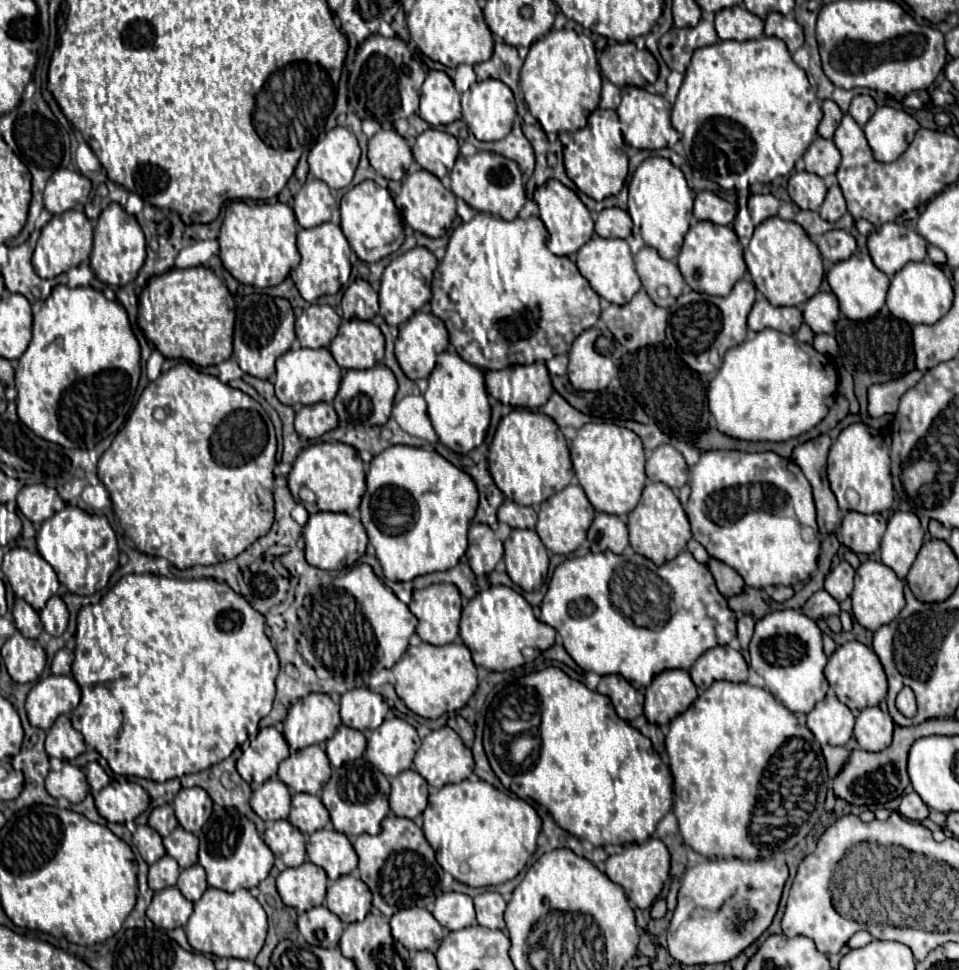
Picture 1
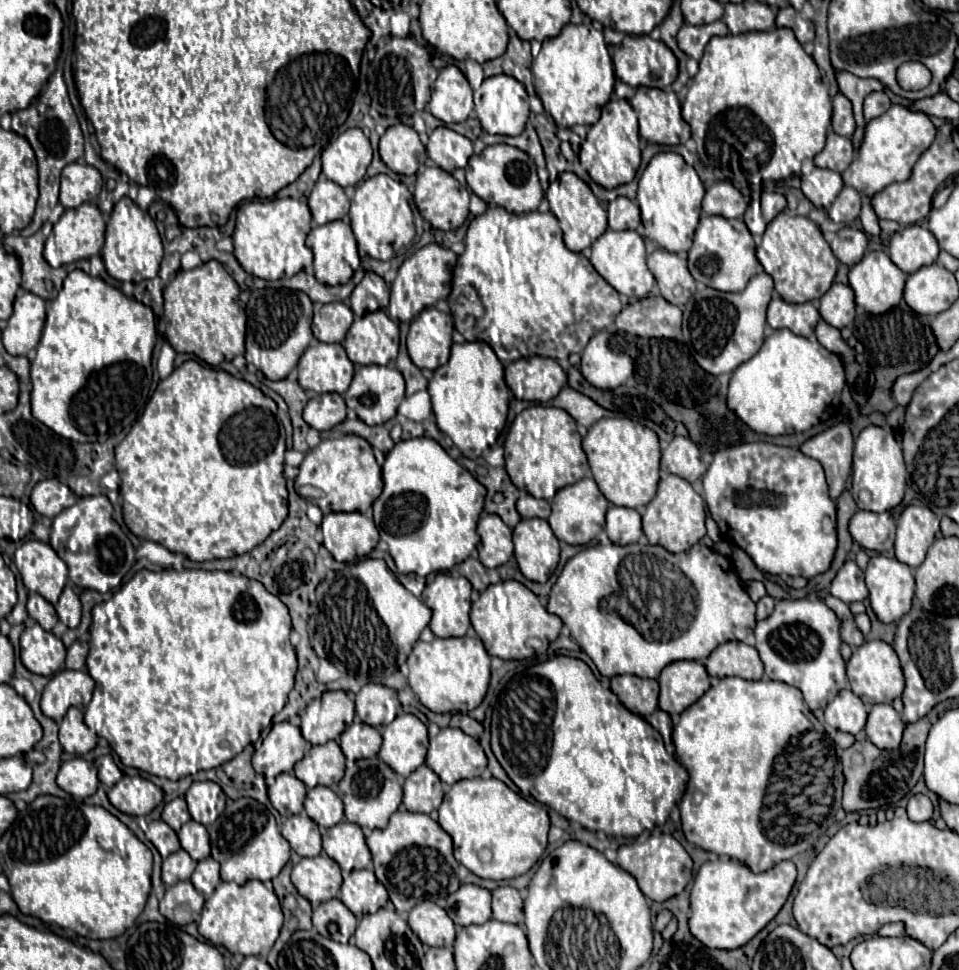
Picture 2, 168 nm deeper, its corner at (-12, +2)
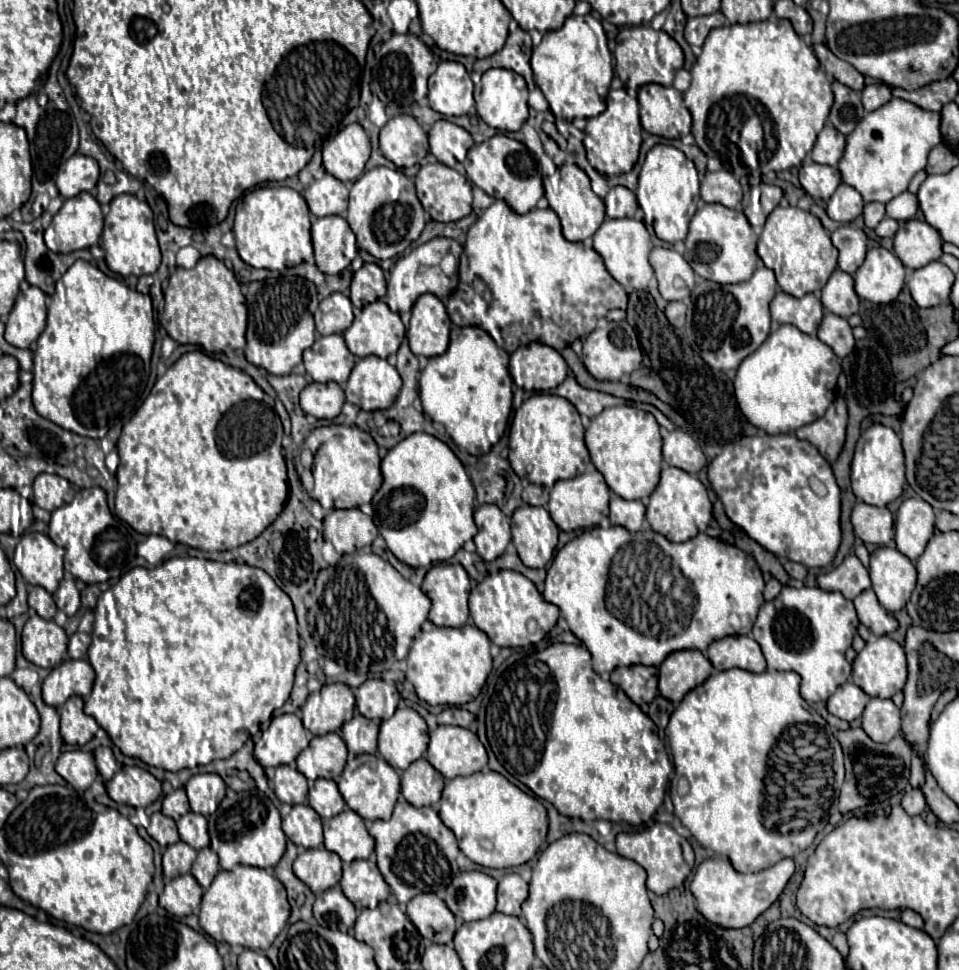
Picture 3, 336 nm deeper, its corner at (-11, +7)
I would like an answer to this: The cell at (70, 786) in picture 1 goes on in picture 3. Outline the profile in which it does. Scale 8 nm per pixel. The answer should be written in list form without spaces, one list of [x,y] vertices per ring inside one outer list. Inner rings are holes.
[[[85,751],[61,753],[59,761],[55,763],[55,771],[77,791],[87,791],[99,775],[93,753],[85,753]]]

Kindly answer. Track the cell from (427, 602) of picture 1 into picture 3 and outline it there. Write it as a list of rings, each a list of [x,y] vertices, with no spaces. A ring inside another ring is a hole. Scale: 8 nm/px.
[[[439,563],[425,575],[421,591],[431,599],[429,619],[437,627],[461,627],[469,617],[469,575],[461,565]]]

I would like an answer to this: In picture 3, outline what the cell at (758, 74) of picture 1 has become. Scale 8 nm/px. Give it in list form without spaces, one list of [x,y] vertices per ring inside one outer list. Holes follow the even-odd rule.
[[[767,19],[713,29],[691,69],[691,87],[683,95],[683,101],[693,117],[691,133],[699,149],[707,157],[719,159],[723,169],[739,177],[739,167],[745,167],[745,173],[753,169],[739,141],[735,141],[751,119],[759,119],[763,129],[761,139],[757,139],[761,145],[755,143],[755,147],[749,147],[749,151],[761,149],[761,159],[755,159],[759,169],[767,173],[769,169],[785,171],[799,167],[829,117],[833,93],[831,81],[821,71],[813,49],[803,43],[791,23],[785,19]],[[767,123],[771,125],[771,137],[765,135]]]

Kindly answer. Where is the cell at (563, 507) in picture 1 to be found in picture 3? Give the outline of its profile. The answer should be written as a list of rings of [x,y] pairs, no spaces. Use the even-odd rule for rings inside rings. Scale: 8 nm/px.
[[[599,471],[583,473],[567,481],[557,481],[551,489],[549,497],[549,515],[553,517],[555,525],[561,531],[577,531],[577,529],[589,529],[597,527],[603,517],[609,515],[609,487]]]

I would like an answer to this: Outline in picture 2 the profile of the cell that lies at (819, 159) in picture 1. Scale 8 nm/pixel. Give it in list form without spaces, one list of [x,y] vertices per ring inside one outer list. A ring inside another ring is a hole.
[[[830,132],[826,136],[826,146],[822,152],[816,154],[814,158],[814,164],[818,168],[828,168],[828,170],[834,170],[834,172],[844,172],[850,162],[854,160],[854,146],[848,138],[836,134],[836,132]]]

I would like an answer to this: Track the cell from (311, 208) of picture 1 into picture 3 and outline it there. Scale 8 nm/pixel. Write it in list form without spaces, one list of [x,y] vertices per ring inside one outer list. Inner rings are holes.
[[[325,173],[321,179],[309,185],[303,197],[315,217],[343,215],[348,208],[349,189],[345,183]]]

